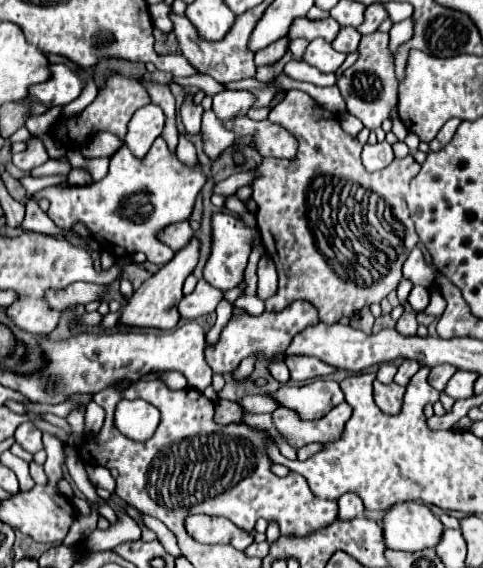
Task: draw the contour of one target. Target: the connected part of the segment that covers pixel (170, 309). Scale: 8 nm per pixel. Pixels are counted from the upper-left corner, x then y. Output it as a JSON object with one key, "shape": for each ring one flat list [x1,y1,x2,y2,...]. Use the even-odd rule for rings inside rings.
{"shape":[[193,239,185,249,177,251,175,257,153,277,149,277,121,307,121,317,119,325,127,327,145,327,145,329,173,329,179,323,179,313,177,313,177,303,183,297,183,281,185,277,195,269,197,265,197,255,199,255,199,243]]}

